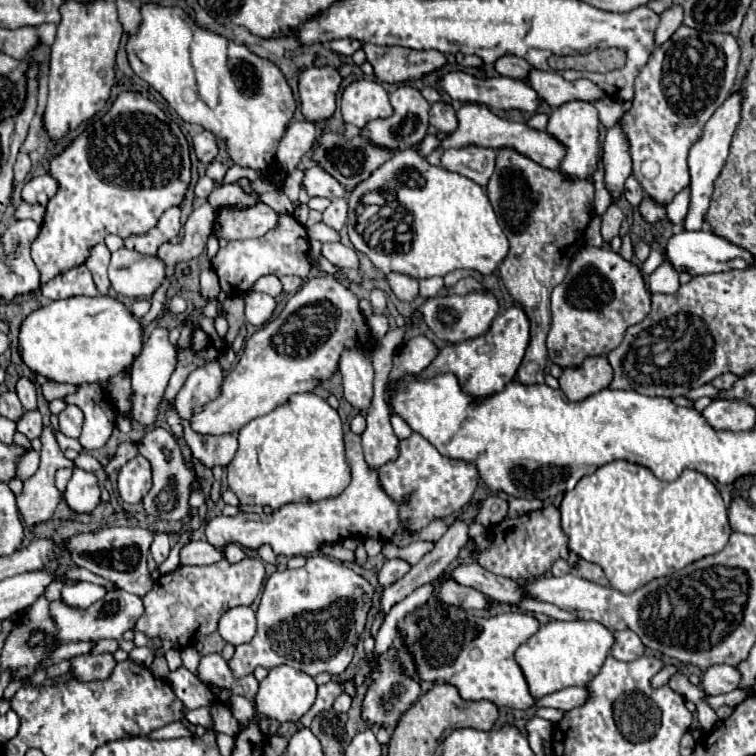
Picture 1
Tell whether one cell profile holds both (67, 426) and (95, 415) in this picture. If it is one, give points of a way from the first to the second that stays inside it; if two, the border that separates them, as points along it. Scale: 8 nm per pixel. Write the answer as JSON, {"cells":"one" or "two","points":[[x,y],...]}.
{"cells":"two","points":[[69,405],[73,404],[74,406],[78,406],[78,408],[82,410],[85,416],[82,433],[80,434],[80,437],[78,439]]}

